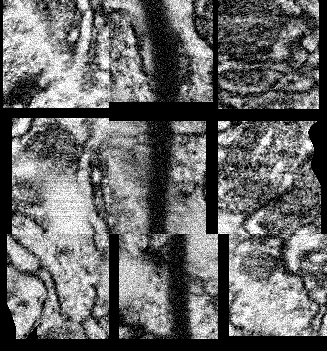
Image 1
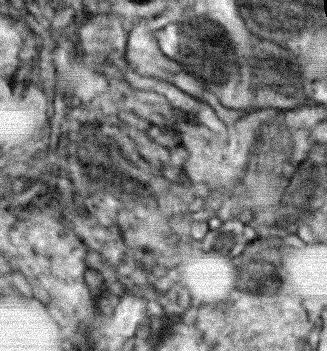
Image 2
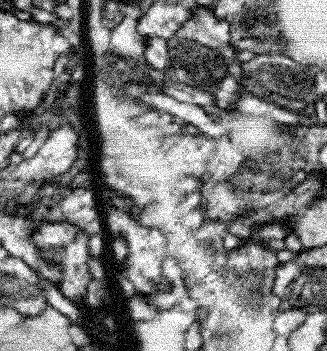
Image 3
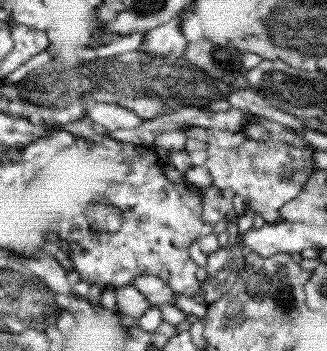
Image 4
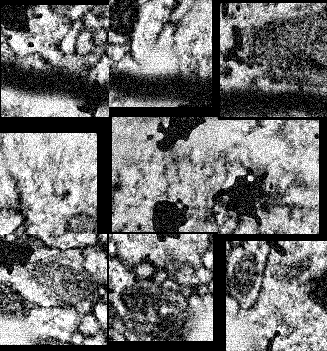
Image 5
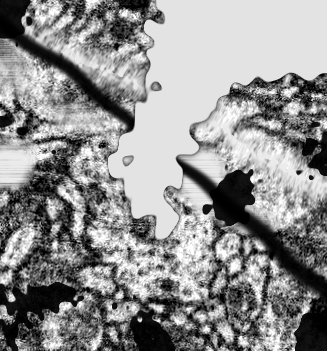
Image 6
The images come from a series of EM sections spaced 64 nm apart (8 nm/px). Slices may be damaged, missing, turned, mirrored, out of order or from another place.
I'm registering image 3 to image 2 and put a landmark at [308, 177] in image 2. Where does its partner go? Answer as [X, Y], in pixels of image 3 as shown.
[321, 181]

